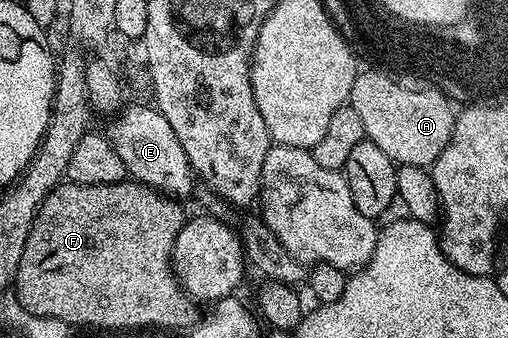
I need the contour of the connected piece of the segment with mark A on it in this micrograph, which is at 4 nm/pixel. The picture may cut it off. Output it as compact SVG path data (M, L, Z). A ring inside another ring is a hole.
M377 66L370 68L369 72L357 71L350 97L366 139L374 142L397 165L431 169L438 154L446 150L446 142L450 142L454 130L457 113L452 112L453 101L432 86L404 82L400 73L384 72Z

